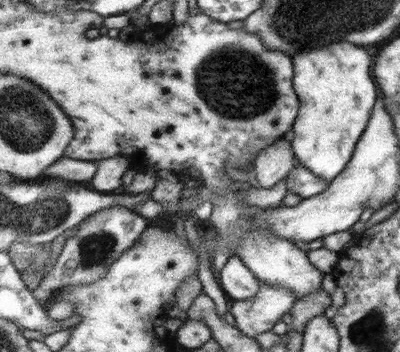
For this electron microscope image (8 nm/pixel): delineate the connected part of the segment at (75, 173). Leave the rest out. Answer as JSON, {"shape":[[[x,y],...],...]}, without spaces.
{"shape":[[[64,153],[63,158],[60,158],[56,163],[52,163],[52,166],[44,170],[43,174],[52,180],[64,182],[90,181],[96,174],[97,168],[98,161],[76,160],[72,157],[66,157],[66,153]]]}

